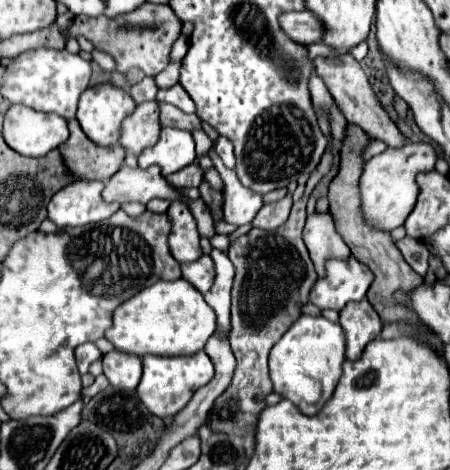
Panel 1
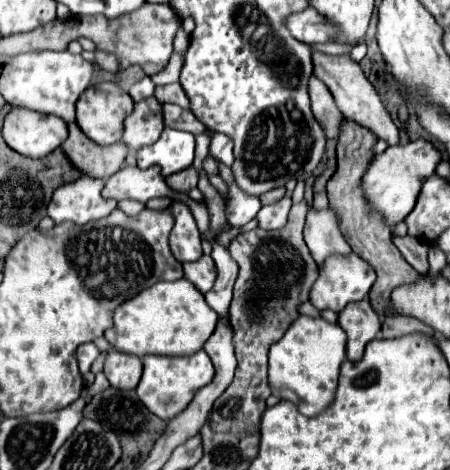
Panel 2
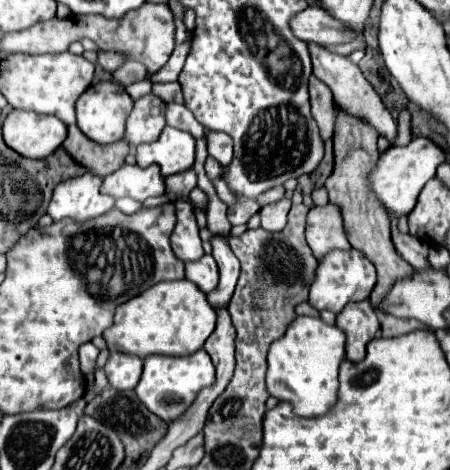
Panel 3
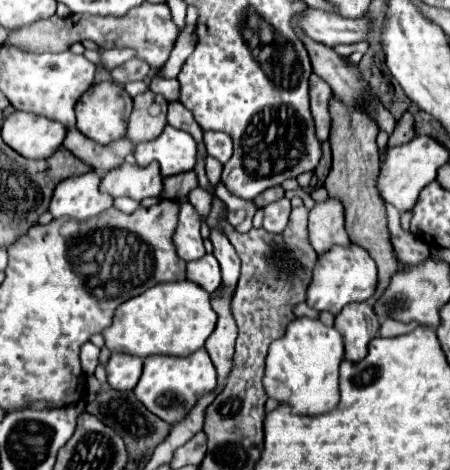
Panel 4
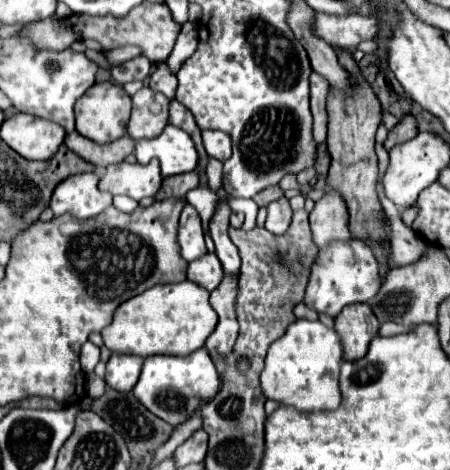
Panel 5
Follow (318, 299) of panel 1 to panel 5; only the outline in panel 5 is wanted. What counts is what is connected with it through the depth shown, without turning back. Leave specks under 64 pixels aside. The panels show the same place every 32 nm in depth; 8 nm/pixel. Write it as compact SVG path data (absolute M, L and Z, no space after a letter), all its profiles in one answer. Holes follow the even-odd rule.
M348 240L344 244L330 244L318 258L310 272L310 282L306 288L304 304L316 312L326 312L330 316L340 314L340 310L354 302L368 302L380 290L378 264L372 250L360 240Z

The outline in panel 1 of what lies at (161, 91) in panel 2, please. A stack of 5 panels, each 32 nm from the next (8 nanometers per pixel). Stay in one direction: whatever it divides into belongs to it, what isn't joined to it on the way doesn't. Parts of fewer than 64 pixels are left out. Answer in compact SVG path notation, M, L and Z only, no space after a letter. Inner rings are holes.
M180 84L172 86L170 90L160 90L160 92L158 92L158 100L162 100L162 102L170 102L170 104L174 104L176 108L188 112L188 114L196 114L196 110L194 110L194 102L188 98L188 94L184 92L184 88L182 88Z

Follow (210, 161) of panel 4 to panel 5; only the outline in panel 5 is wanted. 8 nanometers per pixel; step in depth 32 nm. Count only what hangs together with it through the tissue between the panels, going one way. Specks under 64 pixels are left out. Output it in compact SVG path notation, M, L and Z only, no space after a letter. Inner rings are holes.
M209 157L209 161L206 166L206 176L210 190L214 190L214 192L216 192L220 186L223 186L223 163L215 158Z

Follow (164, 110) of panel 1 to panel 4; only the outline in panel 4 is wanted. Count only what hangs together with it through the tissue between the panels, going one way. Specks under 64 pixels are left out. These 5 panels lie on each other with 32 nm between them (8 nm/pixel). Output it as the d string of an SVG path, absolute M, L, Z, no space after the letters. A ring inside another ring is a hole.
M170 102L168 104L168 124L174 128L180 128L188 134L192 134L192 138L196 142L202 140L204 130L200 128L200 124L194 120L192 112L188 112L188 108L184 108L180 102Z

